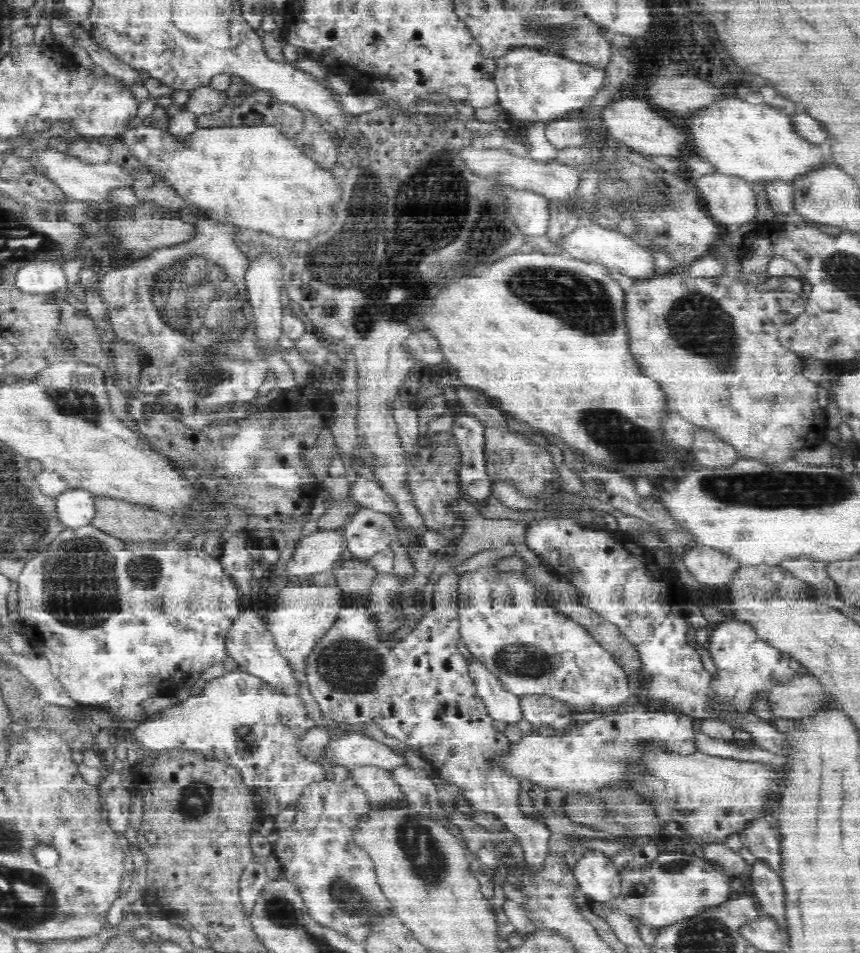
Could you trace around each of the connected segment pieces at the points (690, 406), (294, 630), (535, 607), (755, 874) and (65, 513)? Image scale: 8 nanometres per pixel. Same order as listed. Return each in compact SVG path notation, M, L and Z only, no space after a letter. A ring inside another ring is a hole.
M676 273L676 276L668 275L662 278L650 278L650 280L638 279L626 292L626 323L630 331L630 350L634 358L641 363L647 375L650 375L662 389L668 393L669 409L672 413L680 415L692 424L710 433L715 434L718 440L733 446L739 458L760 462L764 465L778 465L790 460L795 460L796 454L806 449L815 449L816 446L825 441L826 436L826 409L818 403L817 382L810 381L802 371L803 358L789 347L782 346L778 339L780 326L791 323L803 311L807 302L807 290L801 293L790 292L790 290L759 290L755 283L742 277L733 278L723 275L714 277L692 278L685 273Z
M282 583L276 591L274 605L261 610L266 616L267 629L278 653L283 656L293 672L307 674L310 654L313 654L318 642L334 624L337 612L340 610L339 592L338 586L294 586Z
M494 565L465 572L458 584L457 601L461 641L473 659L494 675L507 692L520 698L559 698L574 713L616 709L633 700L628 678L614 656L586 627L557 608L548 583L530 577L528 570L503 572Z
M756 858L751 862L751 870L748 873L753 886L752 894L758 897L761 912L774 915L786 927L784 885L780 873L762 858Z
M69 487L56 495L58 517L70 529L84 528L97 516L97 495L88 489Z

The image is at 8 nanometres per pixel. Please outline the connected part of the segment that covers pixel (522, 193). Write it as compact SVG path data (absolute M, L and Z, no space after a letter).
M515 190L510 198L514 219L522 232L535 238L545 235L552 220L552 203L544 195L528 190Z

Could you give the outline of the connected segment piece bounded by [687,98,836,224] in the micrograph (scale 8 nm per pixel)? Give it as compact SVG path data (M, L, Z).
M724 98L718 104L712 104L704 112L700 112L698 120L688 123L687 126L694 138L693 152L698 153L711 164L714 164L716 172L744 178L746 182L753 184L758 208L758 218L756 220L762 224L774 223L776 216L776 213L771 211L768 204L766 183L776 180L794 183L801 177L826 169L826 166L836 166L828 148L824 148L820 144L812 144L808 138L798 133L792 116L788 116L786 112L782 112L780 108L774 108L770 104L762 104L762 102L760 104L746 104L738 98L730 98L730 100Z

